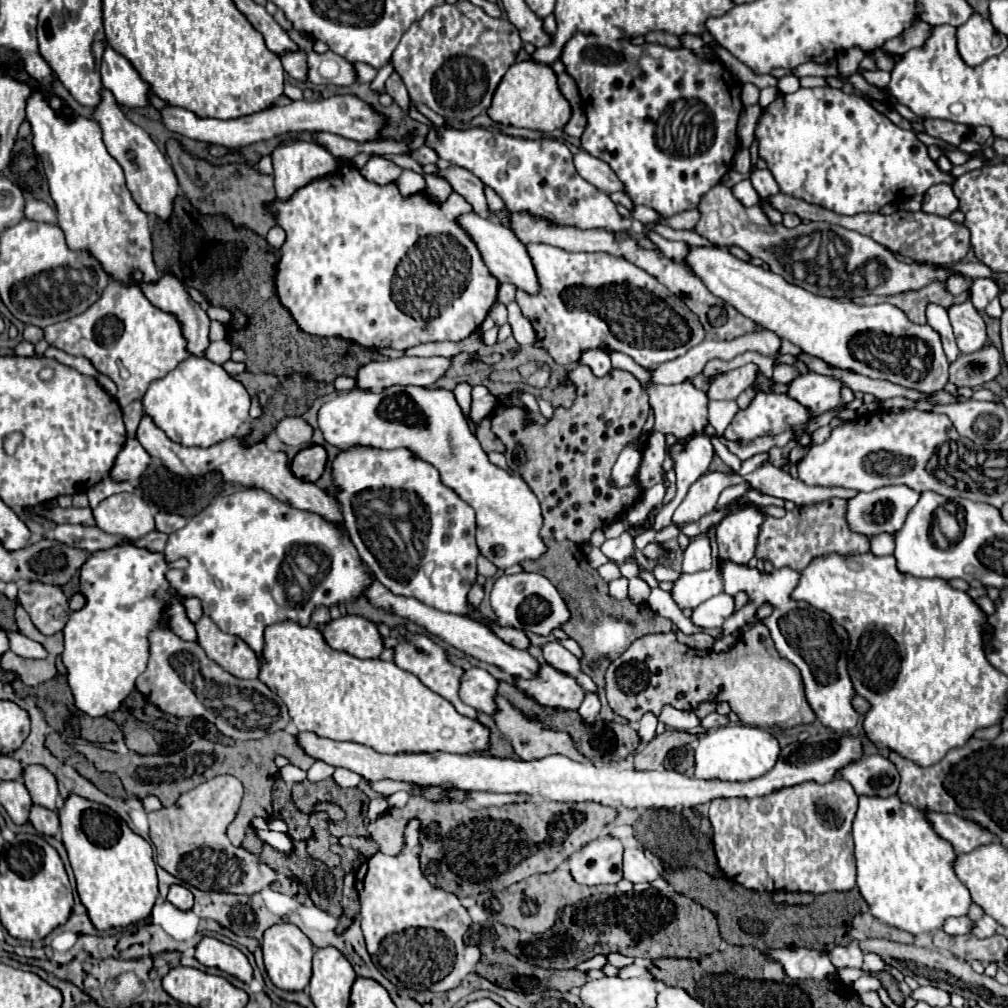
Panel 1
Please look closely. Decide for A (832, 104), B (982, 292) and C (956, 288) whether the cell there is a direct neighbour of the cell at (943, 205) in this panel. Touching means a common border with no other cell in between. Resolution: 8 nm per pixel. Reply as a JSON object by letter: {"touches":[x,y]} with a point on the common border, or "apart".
{"A":{"touches":[936,183]},"B":"apart","C":"apart"}

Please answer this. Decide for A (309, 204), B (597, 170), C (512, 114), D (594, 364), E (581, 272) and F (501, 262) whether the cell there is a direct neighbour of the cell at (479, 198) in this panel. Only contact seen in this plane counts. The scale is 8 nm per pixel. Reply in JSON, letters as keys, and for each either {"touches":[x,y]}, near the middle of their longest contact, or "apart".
{"A":{"touches":[465,199]},"B":"apart","C":"apart","D":"apart","E":"apart","F":{"touches":[481,216]}}

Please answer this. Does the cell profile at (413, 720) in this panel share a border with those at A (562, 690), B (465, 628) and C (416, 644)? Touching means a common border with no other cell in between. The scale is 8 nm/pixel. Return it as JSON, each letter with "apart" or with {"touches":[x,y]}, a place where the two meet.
{"A":"apart","B":"apart","C":{"touches":[433,691]}}

